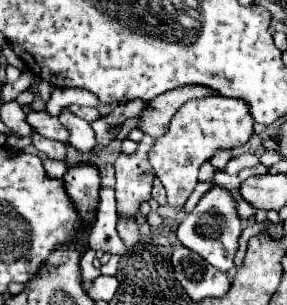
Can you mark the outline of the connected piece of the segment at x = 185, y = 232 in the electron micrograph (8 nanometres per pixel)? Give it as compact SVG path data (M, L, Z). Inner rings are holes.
M212 185L212 189L198 201L194 211L190 215L186 215L186 219L178 225L176 235L184 247L188 247L190 251L204 257L210 265L214 265L216 269L220 269L224 273L230 271L234 267L234 255L238 251L238 241L242 235L242 219L238 215L236 195L230 193L226 187ZM212 213L218 217L218 223L212 223L212 217L208 217ZM208 219L212 223L210 227L208 227ZM212 231L216 231L216 235L212 235Z

